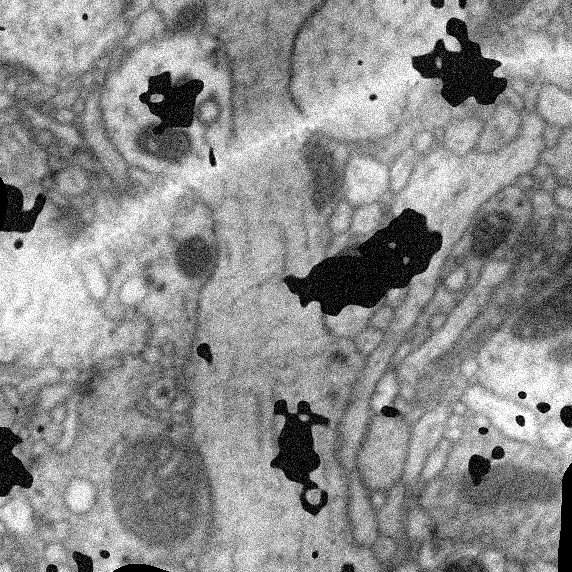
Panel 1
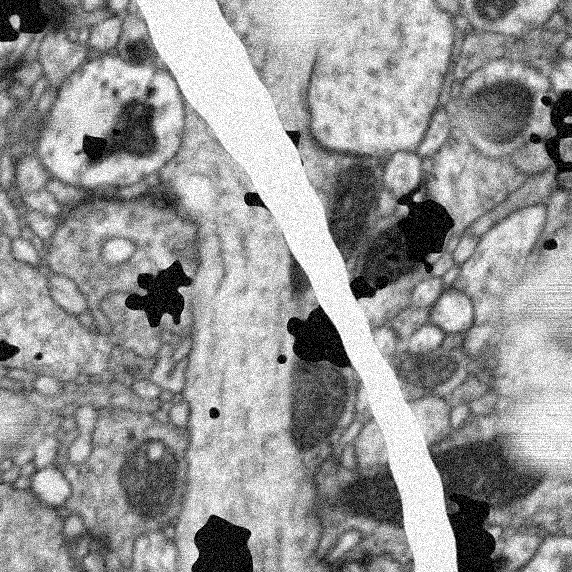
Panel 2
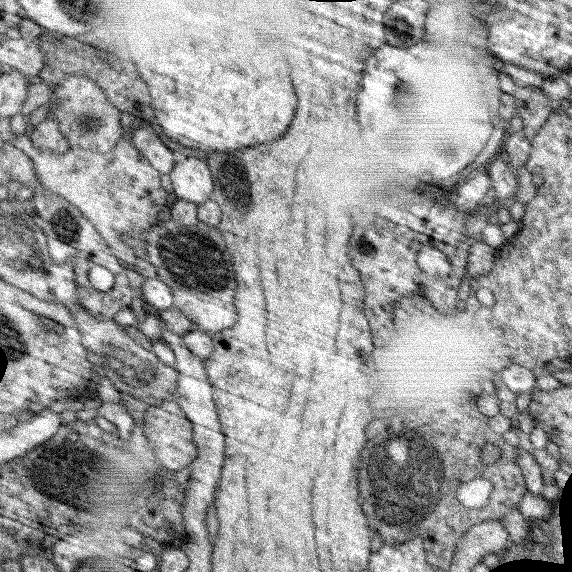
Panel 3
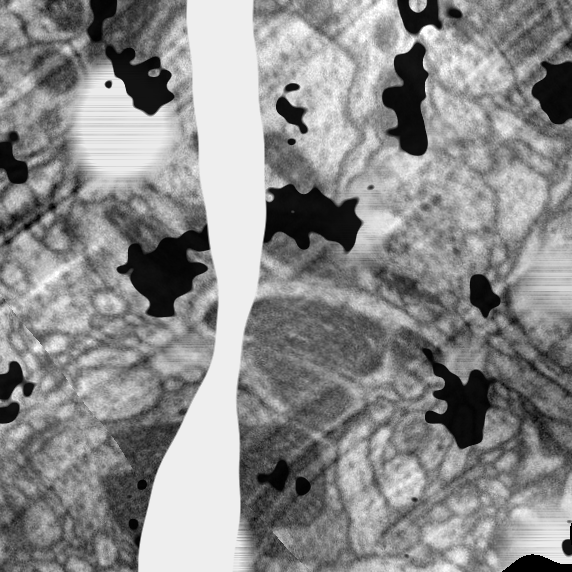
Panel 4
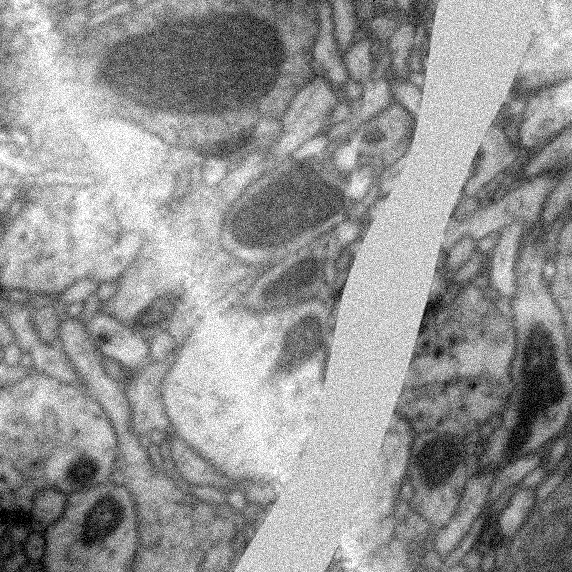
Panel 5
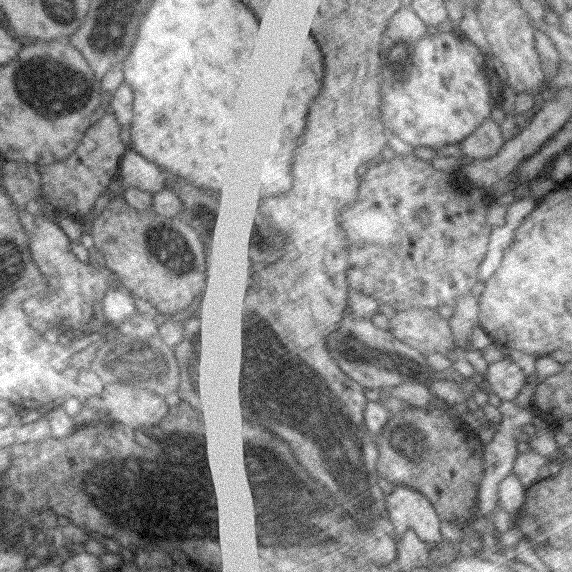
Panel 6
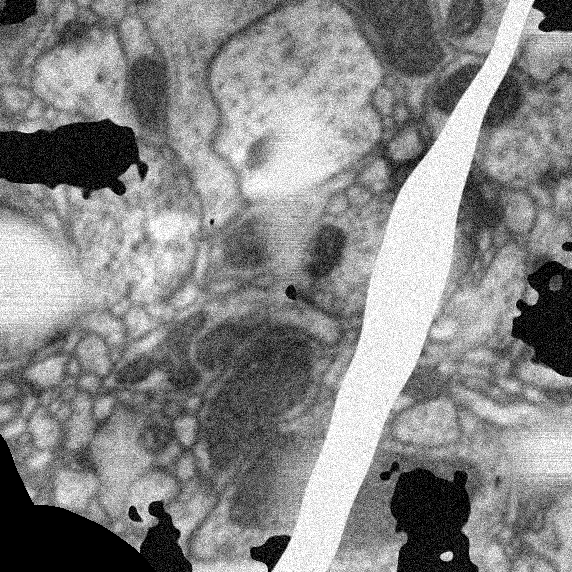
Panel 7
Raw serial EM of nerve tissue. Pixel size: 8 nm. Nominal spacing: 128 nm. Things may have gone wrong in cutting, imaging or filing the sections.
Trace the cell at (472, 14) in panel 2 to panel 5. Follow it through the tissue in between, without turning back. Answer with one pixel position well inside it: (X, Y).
(90, 554)

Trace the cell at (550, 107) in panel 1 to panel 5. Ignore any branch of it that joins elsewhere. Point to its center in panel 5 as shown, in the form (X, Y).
(50, 503)

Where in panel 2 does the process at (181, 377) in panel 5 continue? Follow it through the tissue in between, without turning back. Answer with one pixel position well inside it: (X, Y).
(382, 48)

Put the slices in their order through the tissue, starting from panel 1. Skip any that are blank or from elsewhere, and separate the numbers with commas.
1, 3, 2, 6, 7, 4, 5

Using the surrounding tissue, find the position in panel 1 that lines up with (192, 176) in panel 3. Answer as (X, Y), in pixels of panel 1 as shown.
(365, 181)

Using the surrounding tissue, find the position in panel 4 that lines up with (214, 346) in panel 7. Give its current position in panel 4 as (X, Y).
(361, 341)

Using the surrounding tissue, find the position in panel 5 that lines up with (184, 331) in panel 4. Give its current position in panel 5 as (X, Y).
(197, 215)

